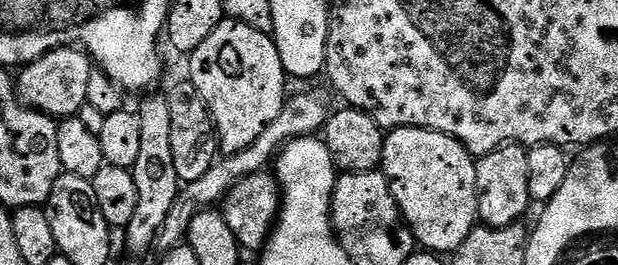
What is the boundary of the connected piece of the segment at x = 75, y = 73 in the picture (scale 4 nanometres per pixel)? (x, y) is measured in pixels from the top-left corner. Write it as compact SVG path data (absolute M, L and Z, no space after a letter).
M57 48L41 56L36 62L25 65L17 73L16 87L22 103L27 108L35 108L45 116L55 118L77 117L88 98L88 78L92 71L92 61L80 48Z

